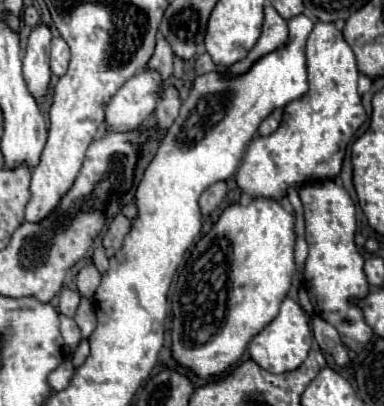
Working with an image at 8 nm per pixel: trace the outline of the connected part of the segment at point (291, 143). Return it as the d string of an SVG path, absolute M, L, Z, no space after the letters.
M318 21L308 37L306 45L306 61L308 61L308 93L304 93L300 99L288 103L284 107L284 115L280 121L280 127L268 135L268 137L256 137L248 145L248 151L244 155L244 161L238 169L236 181L244 193L250 197L272 197L282 199L286 195L286 189L290 185L300 185L302 181L312 179L334 179L340 173L342 159L346 153L346 147L358 127L366 121L366 111L360 103L358 95L358 67L352 47L346 43L342 31L334 23L322 23Z

